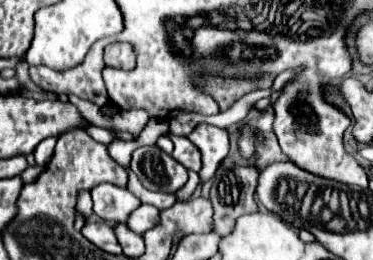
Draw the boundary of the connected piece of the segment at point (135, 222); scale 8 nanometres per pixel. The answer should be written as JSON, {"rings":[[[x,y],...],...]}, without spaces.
{"rings":[[[141,205],[139,209],[135,209],[127,221],[129,229],[133,229],[135,233],[143,235],[145,231],[153,229],[159,225],[159,209],[153,205]]]}

